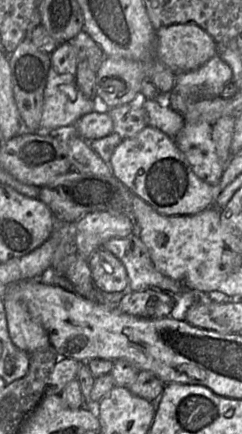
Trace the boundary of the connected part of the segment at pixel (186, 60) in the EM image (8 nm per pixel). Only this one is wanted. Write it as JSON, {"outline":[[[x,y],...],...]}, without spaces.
{"outline":[[[193,22],[156,31],[155,54],[175,74],[195,70],[217,55],[217,44]]]}

